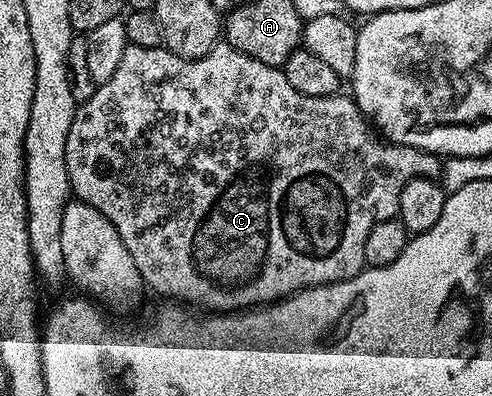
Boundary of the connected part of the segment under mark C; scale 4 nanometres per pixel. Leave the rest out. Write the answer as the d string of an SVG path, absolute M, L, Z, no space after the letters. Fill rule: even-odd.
M217 43L209 53L198 59L182 59L163 47L155 49L128 45L126 51L122 51L122 60L118 62L114 75L110 75L106 83L97 85L90 99L79 102L74 123L70 123L70 135L66 135L66 171L70 175L75 200L85 201L94 207L94 211L102 211L102 215L114 223L114 231L122 235L122 243L126 243L126 251L130 251L134 267L138 267L141 282L147 288L149 285L154 292L161 293L164 299L217 313L263 307L283 301L303 289L345 281L358 275L365 268L366 235L370 235L371 229L378 223L397 216L402 187L406 187L410 179L439 178L441 168L442 161L437 154L427 153L418 147L394 145L377 136L351 96L302 95L290 87L283 68L258 63L258 59L227 43Z

